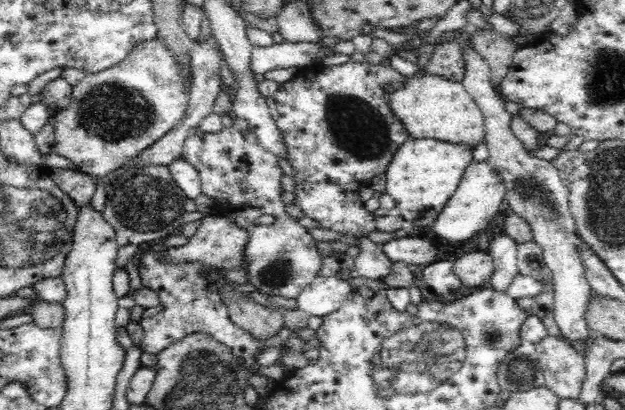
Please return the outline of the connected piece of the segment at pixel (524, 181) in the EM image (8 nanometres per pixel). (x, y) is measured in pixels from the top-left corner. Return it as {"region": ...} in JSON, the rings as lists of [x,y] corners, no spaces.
{"region":[[[473,45],[464,46],[466,73],[462,84],[466,92],[473,98],[475,104],[485,117],[485,138],[489,151],[486,161],[500,175],[500,180],[506,187],[505,198],[512,211],[528,221],[532,229],[532,241],[540,245],[543,259],[553,274],[554,310],[556,326],[560,329],[560,338],[568,342],[584,342],[592,335],[590,327],[584,318],[588,300],[593,294],[591,286],[585,277],[583,260],[579,259],[577,248],[586,245],[576,234],[574,217],[570,213],[568,188],[564,186],[559,170],[551,163],[531,156],[511,129],[513,117],[504,107],[504,101],[494,92],[491,84],[491,71],[486,60],[473,49]]]}

